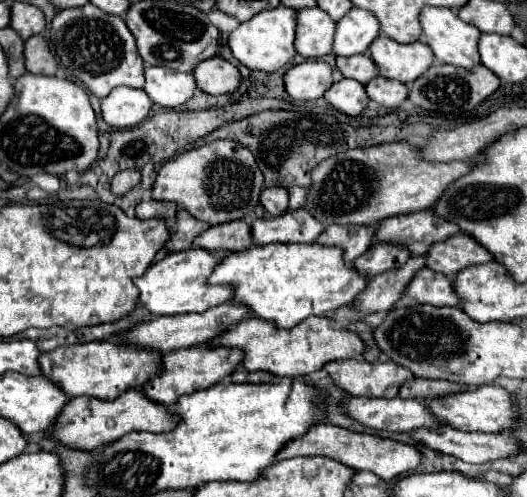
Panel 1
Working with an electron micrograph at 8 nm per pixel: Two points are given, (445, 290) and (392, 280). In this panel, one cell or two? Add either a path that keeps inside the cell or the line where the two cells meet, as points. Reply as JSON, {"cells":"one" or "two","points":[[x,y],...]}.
{"cells":"two","points":[[405,299],[405,289],[407,289],[409,283],[411,283],[411,281],[413,280],[413,277],[415,277],[417,271],[426,268]]}

